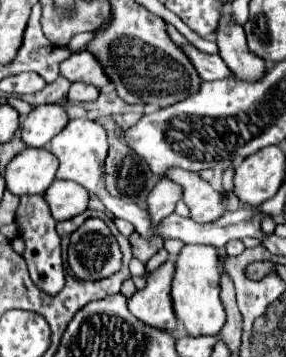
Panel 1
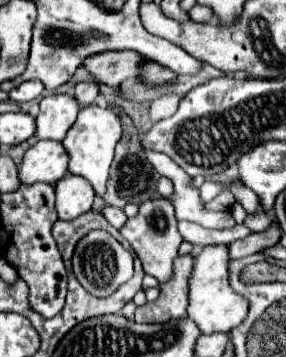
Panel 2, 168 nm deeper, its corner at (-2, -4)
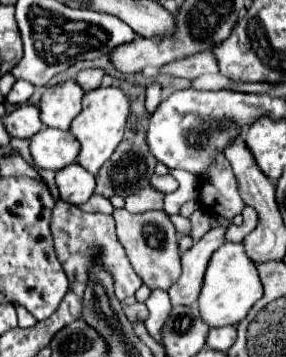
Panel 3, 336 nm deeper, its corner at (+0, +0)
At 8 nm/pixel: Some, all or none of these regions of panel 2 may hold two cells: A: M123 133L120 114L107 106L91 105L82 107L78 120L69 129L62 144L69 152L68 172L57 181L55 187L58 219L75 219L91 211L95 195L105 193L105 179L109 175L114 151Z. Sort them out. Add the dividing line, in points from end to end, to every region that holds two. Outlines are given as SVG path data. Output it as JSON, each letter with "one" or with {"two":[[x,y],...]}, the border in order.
{"A":{"two":[[67,172],[84,176],[96,194]]}}

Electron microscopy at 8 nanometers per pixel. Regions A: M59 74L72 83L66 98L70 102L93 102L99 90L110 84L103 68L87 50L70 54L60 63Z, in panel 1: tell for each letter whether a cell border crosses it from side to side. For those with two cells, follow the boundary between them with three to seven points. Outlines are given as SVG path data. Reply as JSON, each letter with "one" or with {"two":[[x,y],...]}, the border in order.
{"A":{"two":[[72,83],[76,81],[84,82],[99,89]]}}

